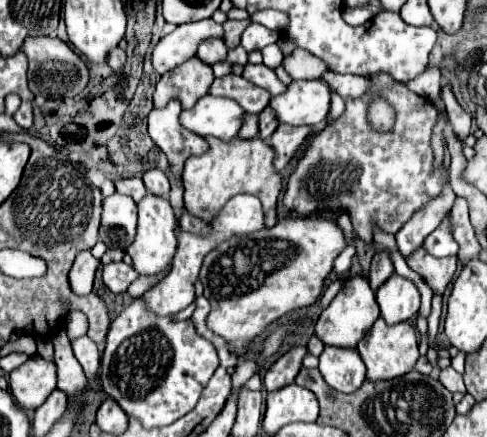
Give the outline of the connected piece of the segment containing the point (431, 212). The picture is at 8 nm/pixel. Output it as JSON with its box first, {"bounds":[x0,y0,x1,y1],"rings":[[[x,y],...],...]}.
{"bounds":[395,180,455,256],"rings":[[[449,180],[445,182],[443,190],[439,196],[435,196],[433,200],[429,200],[423,208],[419,208],[405,224],[403,228],[395,234],[399,250],[403,256],[409,256],[415,248],[419,248],[423,244],[423,240],[437,228],[437,224],[447,216],[447,212],[451,210],[455,200],[455,192],[449,184]]]}

